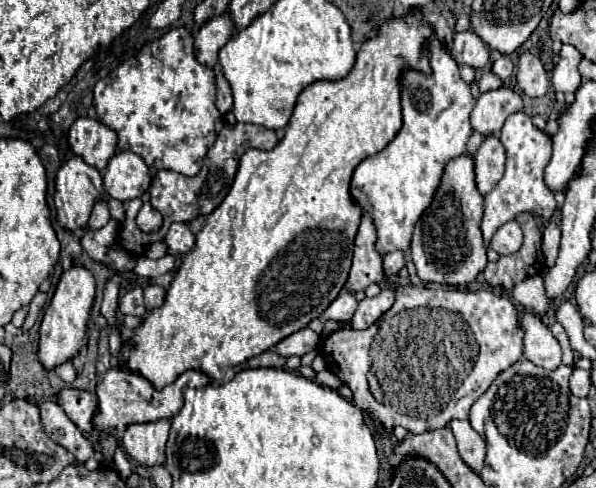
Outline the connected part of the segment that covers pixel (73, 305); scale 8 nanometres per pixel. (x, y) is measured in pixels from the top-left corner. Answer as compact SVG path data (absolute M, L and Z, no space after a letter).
M71 266L61 274L39 330L39 358L47 370L71 360L79 352L85 338L93 296L95 296L95 278L87 268Z

